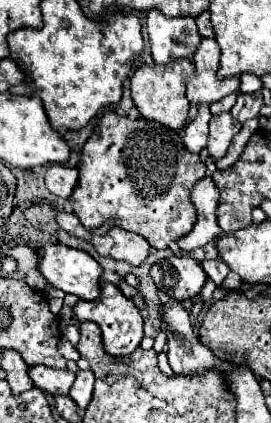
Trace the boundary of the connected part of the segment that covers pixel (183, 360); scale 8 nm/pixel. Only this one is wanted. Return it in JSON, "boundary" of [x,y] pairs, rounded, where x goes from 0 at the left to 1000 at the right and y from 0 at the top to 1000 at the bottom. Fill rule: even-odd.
{"boundary":[[[631,712],[624,721],[594,716],[594,754],[609,759],[616,778],[616,839],[646,887],[705,891],[793,868],[801,844],[712,787],[697,740],[661,721],[661,712]]]}

